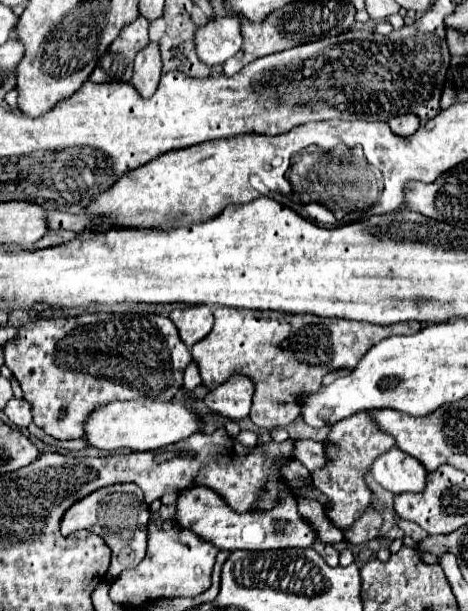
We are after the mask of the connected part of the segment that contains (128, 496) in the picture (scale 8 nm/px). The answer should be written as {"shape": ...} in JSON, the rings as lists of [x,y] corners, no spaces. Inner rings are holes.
{"shape":[[[122,483],[122,485],[110,485],[98,489],[98,493],[90,493],[82,501],[74,503],[62,523],[60,533],[66,537],[70,533],[76,533],[80,529],[88,529],[96,535],[100,535],[108,547],[112,549],[112,563],[106,573],[108,579],[116,579],[124,569],[134,569],[146,555],[146,525],[150,521],[150,509],[144,503],[142,491],[134,483]]]}

